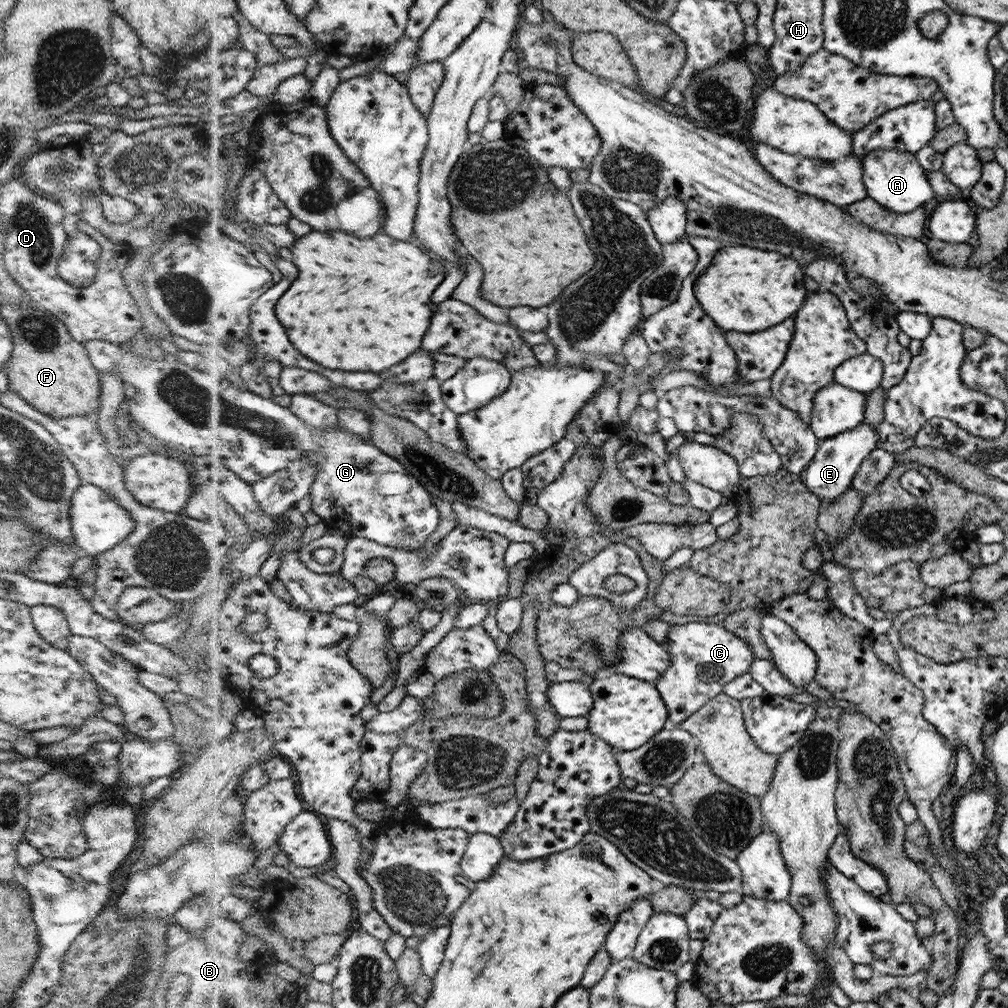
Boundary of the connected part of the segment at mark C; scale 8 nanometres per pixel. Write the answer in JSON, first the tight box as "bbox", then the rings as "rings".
{"bbox":[654,623,756,726],"rings":[[[720,623],[670,625],[668,644],[663,646],[670,653],[670,666],[655,681],[654,686],[669,707],[671,726],[679,726],[714,697],[725,692],[725,686],[736,677],[749,672],[756,659],[754,650],[750,649],[748,643]]]}

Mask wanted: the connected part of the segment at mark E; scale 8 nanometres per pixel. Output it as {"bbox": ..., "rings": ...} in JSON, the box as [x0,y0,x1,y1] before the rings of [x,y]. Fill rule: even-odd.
{"bbox":[801,423,879,507],"rings":[[[861,423],[848,432],[824,439],[821,441],[816,455],[810,460],[810,464],[806,466],[804,472],[801,472],[802,481],[810,491],[820,497],[822,507],[828,506],[828,503],[836,500],[852,486],[857,470],[861,468],[866,458],[877,450],[878,444],[879,432],[876,427],[872,427],[868,423]]]}

